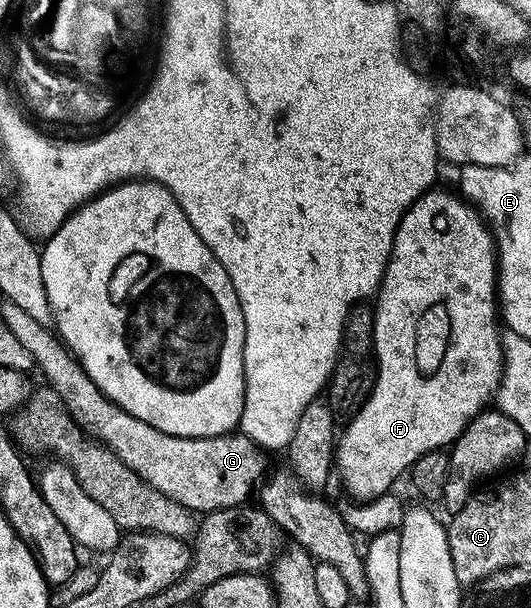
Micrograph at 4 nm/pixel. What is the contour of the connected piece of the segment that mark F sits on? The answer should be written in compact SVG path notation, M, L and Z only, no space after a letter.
M432 188L426 190L424 194L413 203L408 210L401 216L399 221L399 227L395 233L395 239L393 240L393 248L391 249L391 255L387 261L387 267L383 273L383 280L379 284L377 291L377 297L373 302L374 316L375 316L375 336L374 336L374 349L373 358L379 361L379 370L377 366L377 373L373 378L373 385L371 387L371 395L367 398L367 402L357 412L357 416L349 423L346 423L345 429L347 430L338 435L337 445L335 448L335 458L337 461L337 474L343 477L343 486L348 490L350 497L355 500L370 500L380 498L382 494L388 493L390 485L393 484L393 480L397 480L402 474L408 473L418 461L419 458L425 456L427 453L431 453L434 450L443 450L454 444L458 438L465 432L468 424L477 417L478 414L486 411L488 407L492 405L493 399L499 392L499 381L503 379L503 340L501 337L501 314L497 309L497 251L495 248L495 238L491 234L491 228L483 220L482 214L479 213L476 207L472 206L470 202L464 200L458 193L450 194L447 190L439 190L440 188Z

